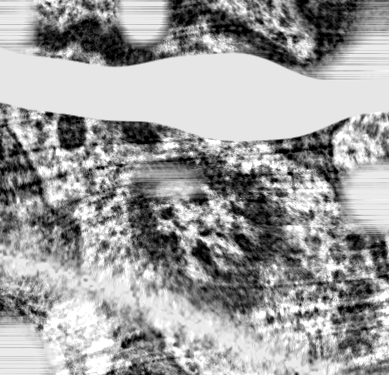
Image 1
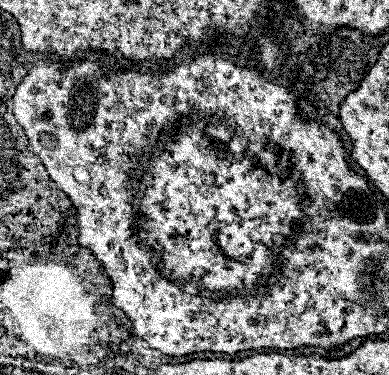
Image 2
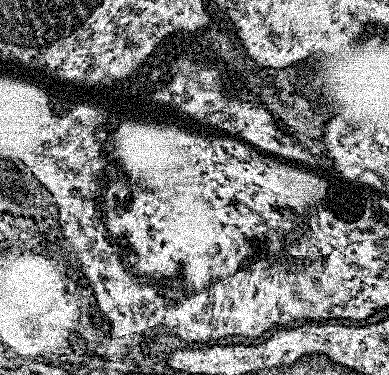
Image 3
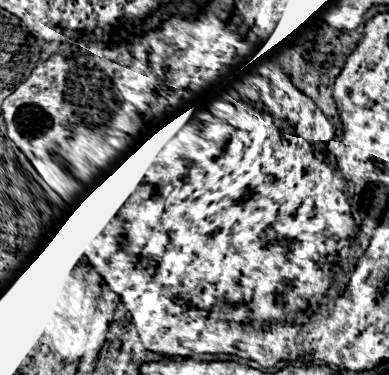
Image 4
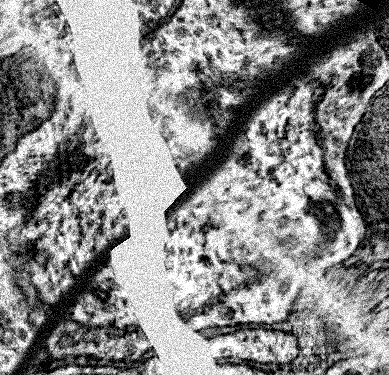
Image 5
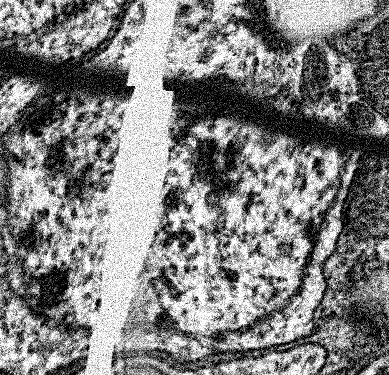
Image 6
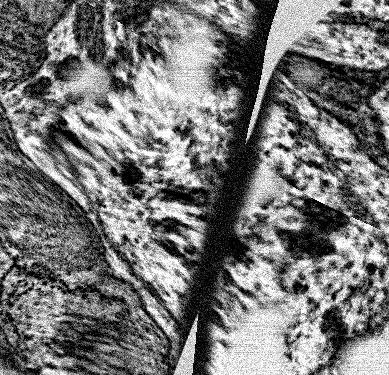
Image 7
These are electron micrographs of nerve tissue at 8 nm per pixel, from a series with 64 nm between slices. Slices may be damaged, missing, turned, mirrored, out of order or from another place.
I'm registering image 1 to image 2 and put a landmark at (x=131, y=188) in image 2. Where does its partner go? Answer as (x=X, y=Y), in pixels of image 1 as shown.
(x=117, y=203)

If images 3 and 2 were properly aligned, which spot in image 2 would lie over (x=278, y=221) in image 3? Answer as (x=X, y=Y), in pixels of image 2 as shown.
(x=288, y=251)

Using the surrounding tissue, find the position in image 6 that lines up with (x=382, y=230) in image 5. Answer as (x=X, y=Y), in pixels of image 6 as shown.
(x=356, y=226)

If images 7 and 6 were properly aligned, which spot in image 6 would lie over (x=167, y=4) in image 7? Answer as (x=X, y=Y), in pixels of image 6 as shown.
(x=215, y=77)

